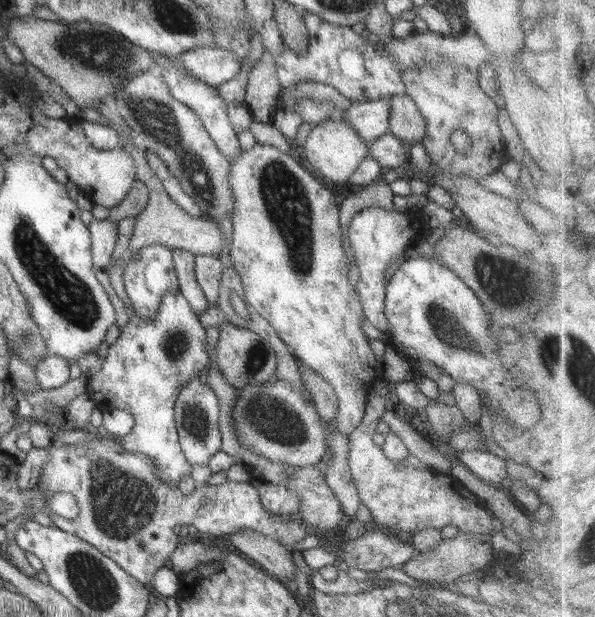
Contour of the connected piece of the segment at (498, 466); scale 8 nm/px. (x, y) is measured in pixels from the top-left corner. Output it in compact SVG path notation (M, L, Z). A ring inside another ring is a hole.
M478 449L462 451L458 459L477 478L488 484L499 486L501 481L509 477L507 461L489 451Z

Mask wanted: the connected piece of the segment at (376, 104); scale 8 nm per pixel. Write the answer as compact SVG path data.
M388 99L370 102L353 101L340 113L340 118L348 121L365 142L374 142L378 136L389 132L389 114Z

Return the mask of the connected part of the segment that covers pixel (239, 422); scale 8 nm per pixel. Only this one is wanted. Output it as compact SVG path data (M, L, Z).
M276 380L264 385L249 385L239 392L232 419L238 439L244 447L268 458L299 468L318 466L326 454L326 434L322 418L314 404L308 403L302 394L289 383Z

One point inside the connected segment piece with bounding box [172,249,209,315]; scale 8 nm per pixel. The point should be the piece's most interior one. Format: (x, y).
(184, 262)

